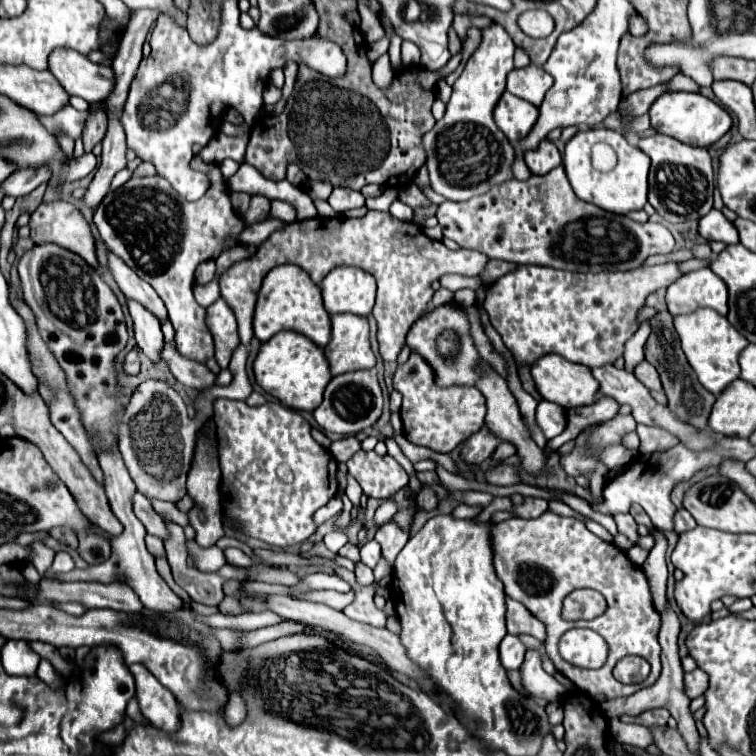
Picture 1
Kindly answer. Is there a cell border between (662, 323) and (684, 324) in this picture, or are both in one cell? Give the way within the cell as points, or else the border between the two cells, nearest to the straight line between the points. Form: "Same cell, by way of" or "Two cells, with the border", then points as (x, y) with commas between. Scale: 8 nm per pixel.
Two cells, with the border (673, 316), (674, 329), (680, 338), (681, 348), (686, 354), (688, 363), (695, 370), (698, 381), (710, 393), (717, 396)

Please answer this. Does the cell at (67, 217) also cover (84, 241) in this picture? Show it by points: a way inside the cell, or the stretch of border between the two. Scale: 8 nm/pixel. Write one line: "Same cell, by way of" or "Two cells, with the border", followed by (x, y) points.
Same cell, by way of (76, 229)

